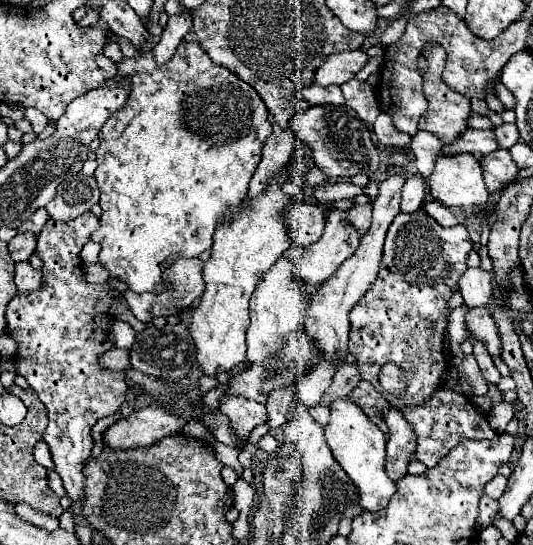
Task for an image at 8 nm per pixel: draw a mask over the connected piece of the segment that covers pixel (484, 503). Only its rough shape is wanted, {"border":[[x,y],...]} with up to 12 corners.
{"border":[[490,497],[480,499],[478,529],[492,525],[492,517],[498,509],[498,501]]}

